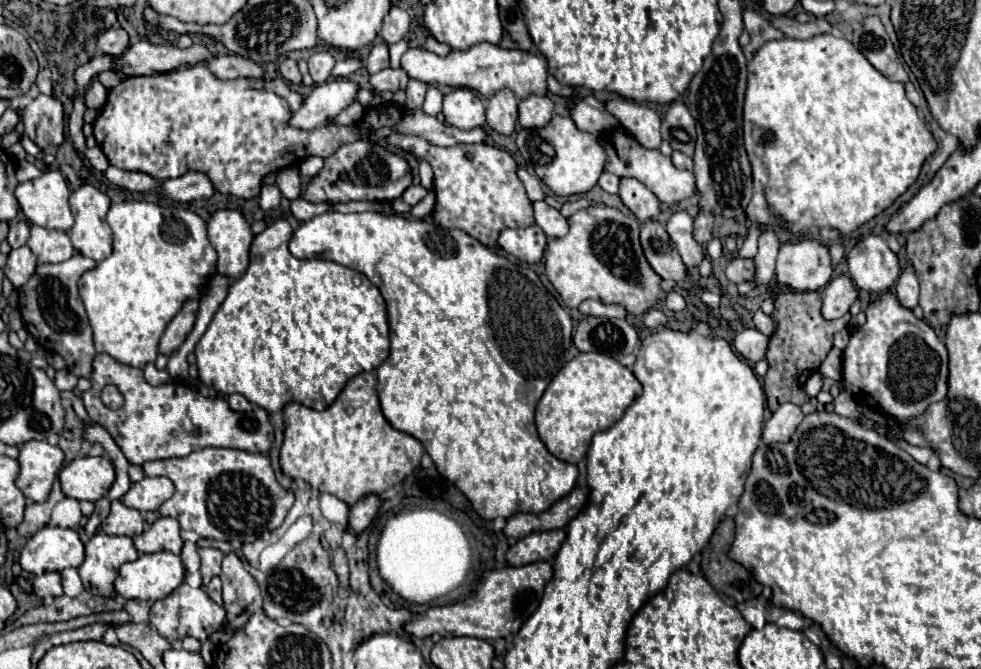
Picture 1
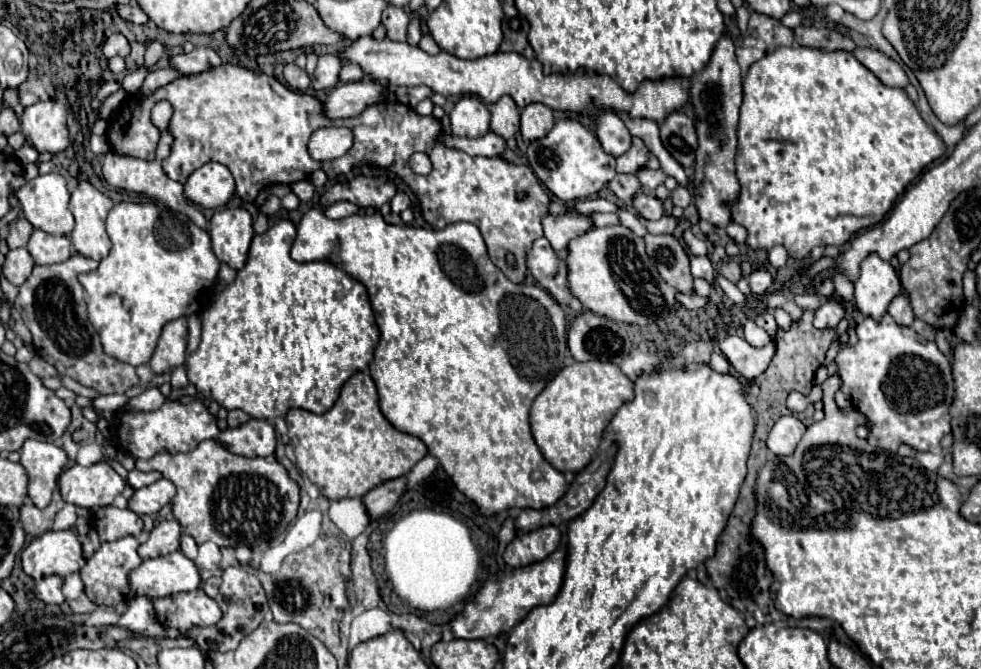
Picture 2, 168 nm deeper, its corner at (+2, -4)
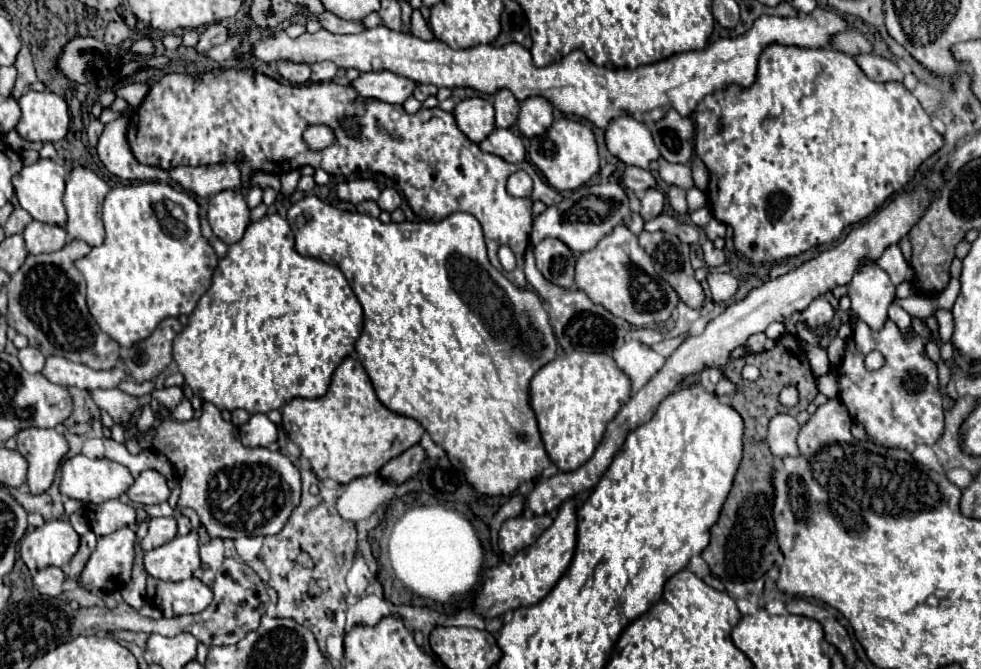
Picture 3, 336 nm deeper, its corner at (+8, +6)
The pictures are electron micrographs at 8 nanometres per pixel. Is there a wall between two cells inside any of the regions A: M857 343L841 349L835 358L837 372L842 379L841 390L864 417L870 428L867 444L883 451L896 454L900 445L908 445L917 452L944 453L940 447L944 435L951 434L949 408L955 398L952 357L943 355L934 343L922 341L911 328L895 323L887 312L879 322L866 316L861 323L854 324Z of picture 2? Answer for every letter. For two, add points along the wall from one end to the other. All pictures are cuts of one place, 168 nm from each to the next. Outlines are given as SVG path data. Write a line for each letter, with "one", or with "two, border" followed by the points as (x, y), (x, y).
A: one

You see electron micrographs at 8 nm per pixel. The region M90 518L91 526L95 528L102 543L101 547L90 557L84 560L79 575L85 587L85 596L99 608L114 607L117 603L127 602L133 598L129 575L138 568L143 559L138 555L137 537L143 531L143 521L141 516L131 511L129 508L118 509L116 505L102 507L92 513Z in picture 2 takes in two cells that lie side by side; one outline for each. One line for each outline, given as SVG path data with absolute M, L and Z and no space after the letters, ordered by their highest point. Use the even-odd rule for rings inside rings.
M116 505L102 507L92 513L91 526L101 542L112 542L121 537L138 537L143 531L141 516L129 508L118 509Z
M121 537L112 542L101 542L102 545L88 560L84 560L79 575L82 584L85 587L85 596L92 603L97 604L99 608L110 606L114 607L117 603L127 602L133 598L135 593L132 592L129 575L134 569L138 568L143 559L138 555L137 537Z

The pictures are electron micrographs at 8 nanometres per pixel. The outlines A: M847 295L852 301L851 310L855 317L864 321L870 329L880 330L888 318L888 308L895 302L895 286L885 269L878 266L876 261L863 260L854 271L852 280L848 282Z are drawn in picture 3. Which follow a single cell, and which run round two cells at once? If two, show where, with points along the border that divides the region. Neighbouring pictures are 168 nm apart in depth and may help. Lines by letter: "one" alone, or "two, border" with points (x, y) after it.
A: one

